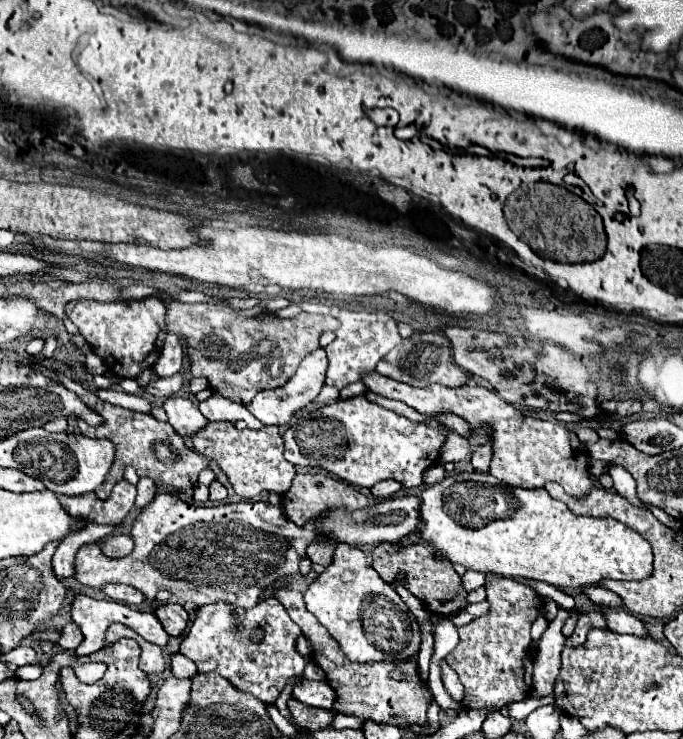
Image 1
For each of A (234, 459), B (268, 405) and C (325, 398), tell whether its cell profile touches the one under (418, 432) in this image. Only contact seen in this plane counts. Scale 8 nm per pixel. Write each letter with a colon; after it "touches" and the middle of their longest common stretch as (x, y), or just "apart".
A: touches (285, 457)
B: touches (297, 411)
C: touches (325, 405)

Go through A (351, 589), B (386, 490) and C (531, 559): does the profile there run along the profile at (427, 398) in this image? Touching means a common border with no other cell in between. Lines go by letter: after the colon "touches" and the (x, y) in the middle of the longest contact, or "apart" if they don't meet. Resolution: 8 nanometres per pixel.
A: apart
B: apart
C: touches (512, 486)

